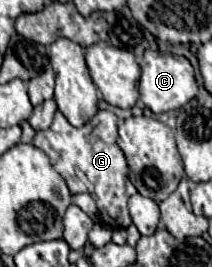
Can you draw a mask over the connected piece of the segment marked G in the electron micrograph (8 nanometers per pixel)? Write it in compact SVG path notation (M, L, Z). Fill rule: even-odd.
M98 110L82 128L74 128L62 112L56 112L48 130L40 130L34 138L34 146L44 150L52 168L66 180L72 194L86 192L98 206L98 218L106 228L128 228L132 224L128 214L128 198L136 192L128 178L128 164L124 152L116 144L118 128L116 116L108 110Z

